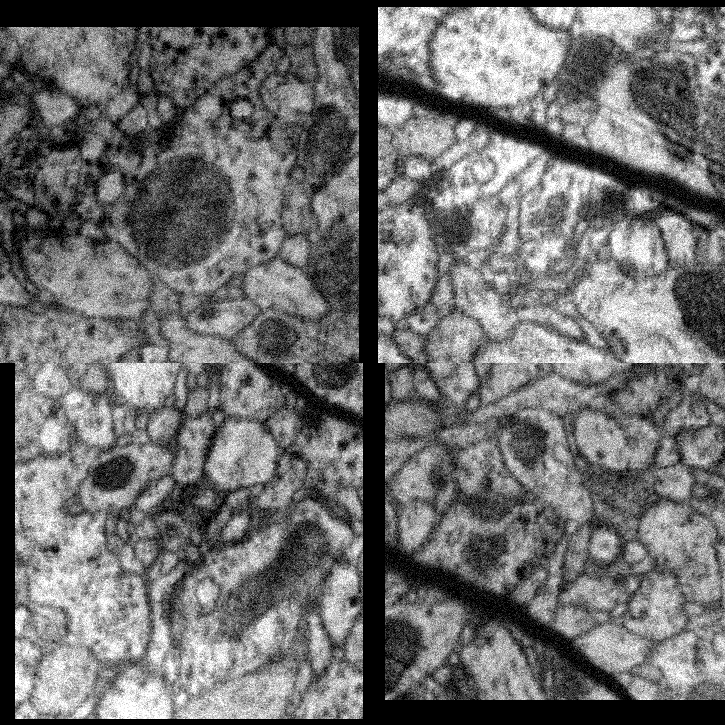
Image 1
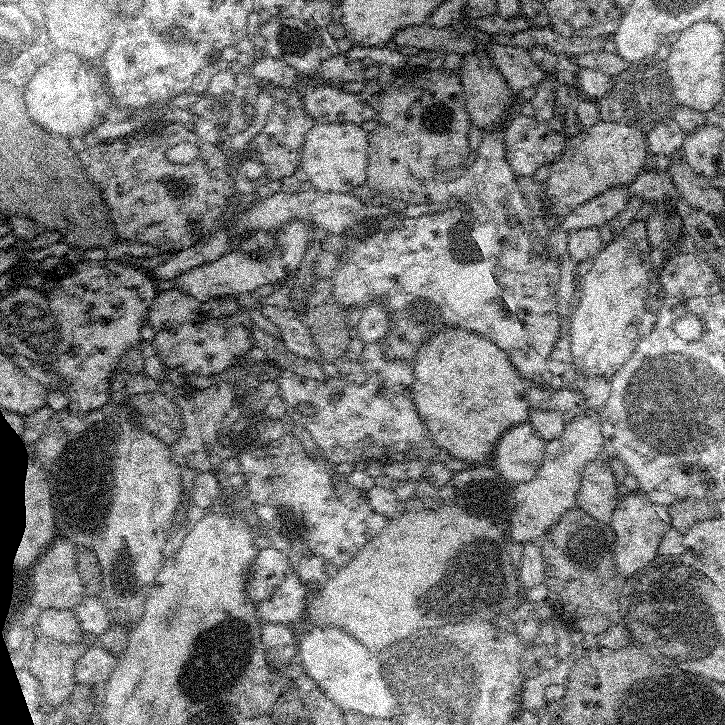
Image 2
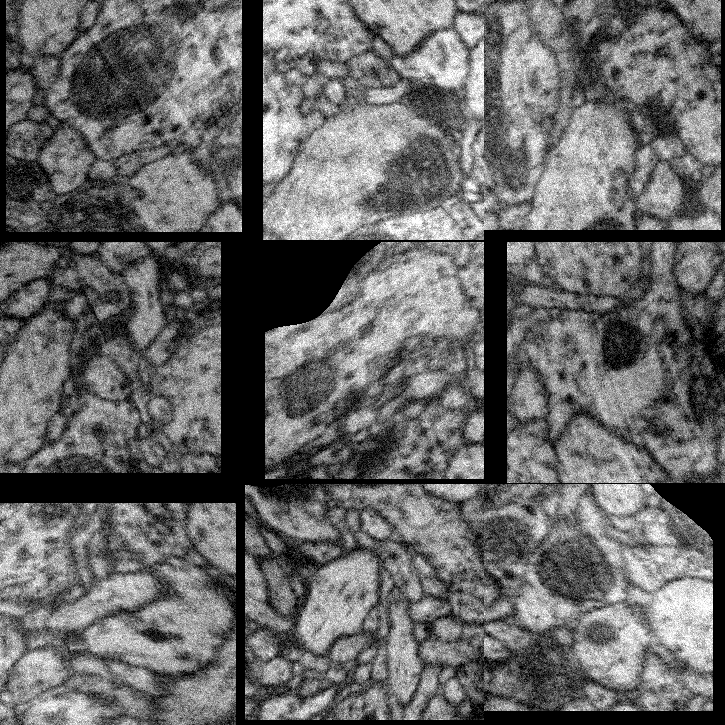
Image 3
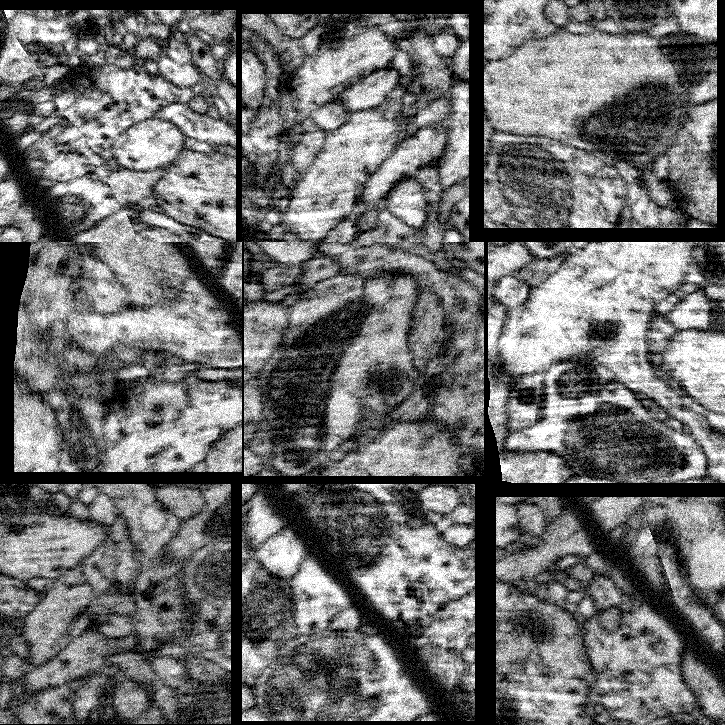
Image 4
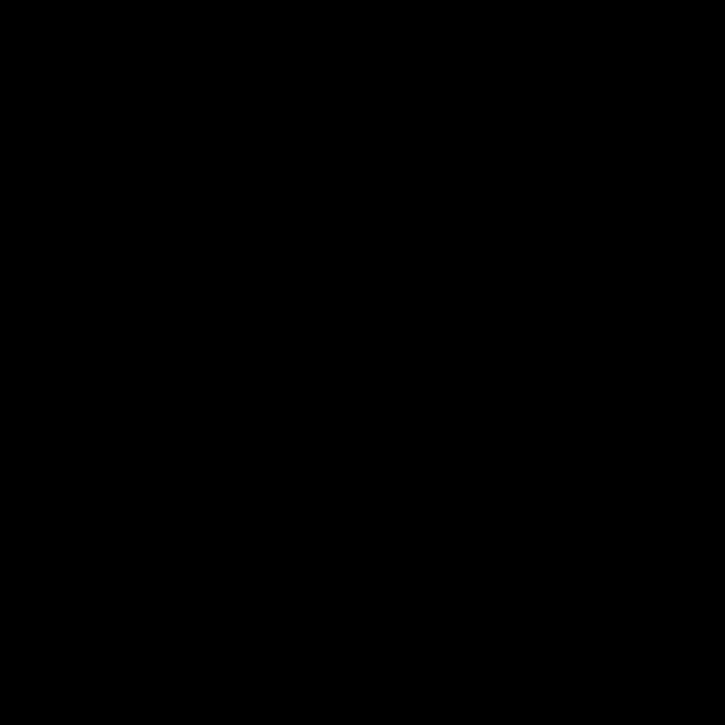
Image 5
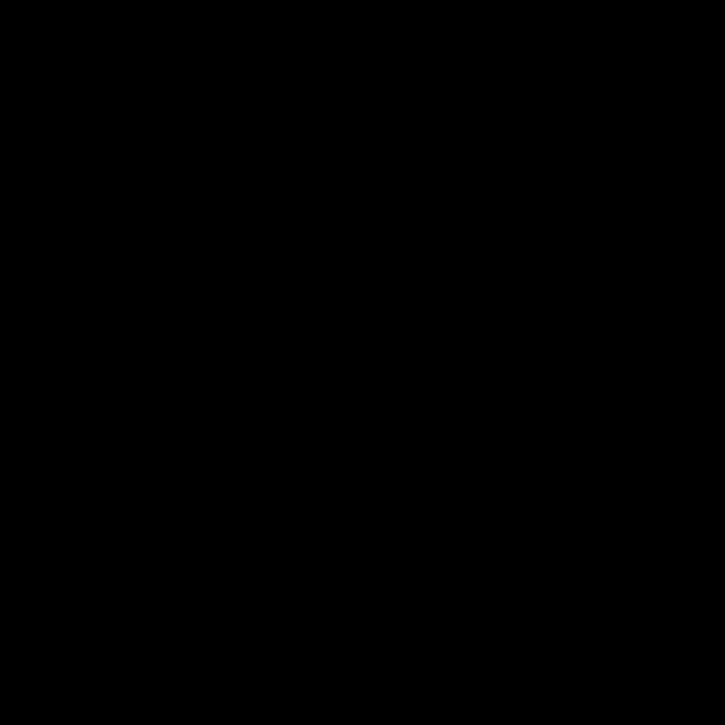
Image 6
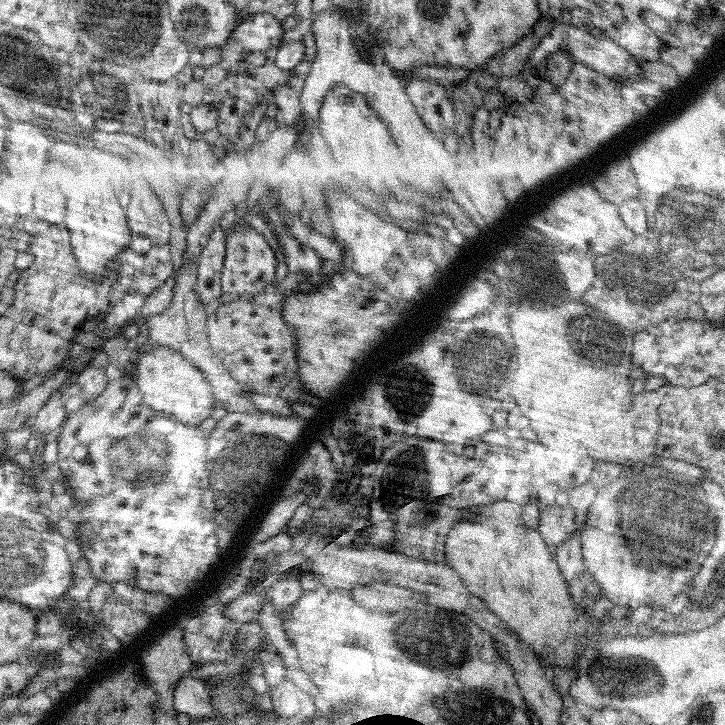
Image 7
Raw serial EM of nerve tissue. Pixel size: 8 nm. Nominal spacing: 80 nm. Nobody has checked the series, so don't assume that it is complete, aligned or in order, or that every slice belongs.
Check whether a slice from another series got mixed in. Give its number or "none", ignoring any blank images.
none

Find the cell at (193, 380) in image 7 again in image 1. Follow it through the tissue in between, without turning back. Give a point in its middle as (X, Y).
(244, 455)

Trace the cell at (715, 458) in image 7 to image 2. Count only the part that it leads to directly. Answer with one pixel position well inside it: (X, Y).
(460, 685)

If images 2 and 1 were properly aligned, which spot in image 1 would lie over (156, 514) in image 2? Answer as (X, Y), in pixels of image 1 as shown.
(555, 348)

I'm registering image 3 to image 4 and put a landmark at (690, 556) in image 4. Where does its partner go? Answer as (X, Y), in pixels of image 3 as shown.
(597, 397)

